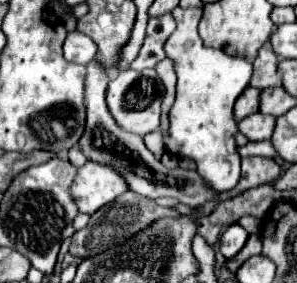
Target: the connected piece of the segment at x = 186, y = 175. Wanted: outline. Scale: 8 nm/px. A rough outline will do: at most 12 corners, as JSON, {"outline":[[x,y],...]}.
{"outline":[[87,66],[89,160],[123,172],[147,198],[201,206],[215,196],[195,170],[167,170],[111,116],[107,72]]}

